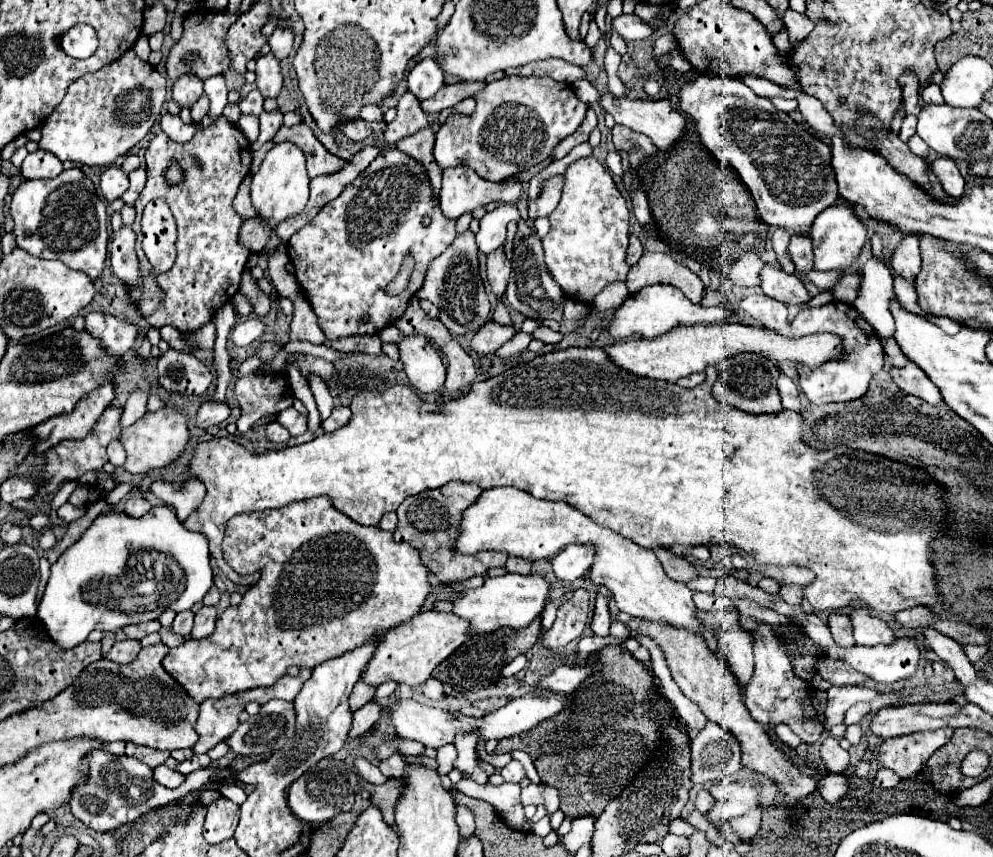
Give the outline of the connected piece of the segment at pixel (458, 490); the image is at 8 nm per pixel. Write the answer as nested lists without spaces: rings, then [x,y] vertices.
[[[448,483],[440,489],[428,489],[420,495],[408,497],[398,507],[398,527],[394,531],[396,541],[406,541],[416,547],[424,559],[424,565],[436,575],[436,579],[444,585],[462,583],[474,575],[484,575],[490,567],[506,565],[508,555],[500,551],[480,551],[480,555],[456,555],[452,551],[452,543],[456,543],[456,535],[460,535],[460,515],[476,503],[482,489],[472,483]]]

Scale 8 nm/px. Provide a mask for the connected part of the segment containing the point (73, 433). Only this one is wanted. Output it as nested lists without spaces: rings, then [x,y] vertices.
[[[104,383],[96,391],[90,391],[80,399],[76,411],[72,415],[56,415],[56,419],[48,419],[46,423],[36,425],[34,433],[38,435],[36,451],[46,451],[62,439],[84,439],[90,427],[96,423],[100,413],[116,399],[114,383]]]

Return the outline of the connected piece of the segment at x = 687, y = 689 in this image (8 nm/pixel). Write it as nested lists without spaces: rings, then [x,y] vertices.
[[[630,619],[626,623],[626,627],[628,627],[630,637],[646,635],[656,641],[656,645],[662,649],[664,659],[670,667],[670,673],[672,673],[674,681],[678,683],[678,687],[682,689],[682,693],[688,699],[692,699],[710,721],[722,725],[738,739],[740,749],[742,749],[742,765],[744,767],[750,767],[750,769],[766,775],[768,779],[774,779],[778,783],[778,791],[784,793],[784,797],[788,797],[788,801],[798,801],[798,799],[804,799],[810,793],[814,793],[818,781],[804,775],[792,763],[792,757],[782,753],[774,745],[770,735],[764,731],[764,727],[750,717],[750,713],[744,705],[744,699],[742,699],[740,685],[736,683],[736,675],[732,675],[732,671],[728,671],[728,667],[724,667],[716,659],[714,653],[710,653],[710,649],[706,647],[702,637],[692,635],[692,631],[684,631],[680,627],[664,627],[664,623],[648,623],[646,619]]]

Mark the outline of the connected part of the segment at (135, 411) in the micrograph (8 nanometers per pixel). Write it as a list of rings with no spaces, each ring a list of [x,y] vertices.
[[[144,391],[130,393],[130,397],[124,405],[124,413],[122,413],[122,427],[136,423],[146,413],[146,403],[148,403],[148,393],[144,393]]]

